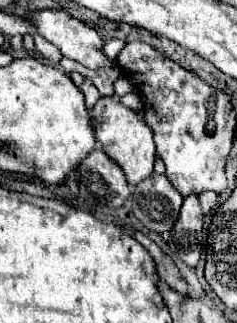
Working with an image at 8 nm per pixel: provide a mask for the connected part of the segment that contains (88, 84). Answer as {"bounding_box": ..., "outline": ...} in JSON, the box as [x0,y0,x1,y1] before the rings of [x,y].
{"bounding_box":[70,71,100,109],"outline":[[[72,71],[70,73],[70,79],[74,81],[74,85],[84,93],[84,97],[86,97],[86,105],[88,105],[88,109],[92,109],[92,105],[100,99],[100,93],[98,93],[98,89],[96,89],[96,85],[92,83],[92,79],[88,79],[88,77],[84,77],[84,75],[80,75],[78,71]]]}

